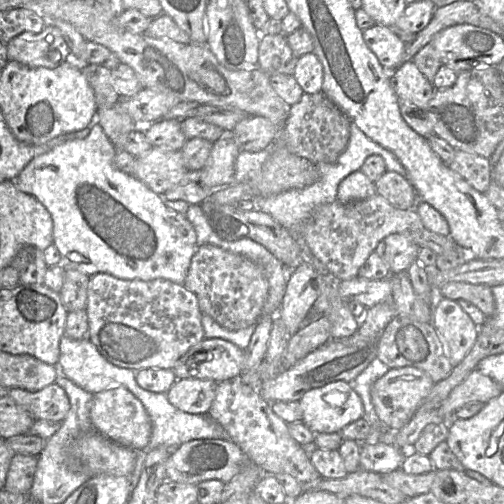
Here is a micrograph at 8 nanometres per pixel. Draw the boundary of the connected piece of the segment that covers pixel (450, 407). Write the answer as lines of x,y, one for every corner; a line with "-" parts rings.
475,368
442,402
441,417
452,419
454,413
464,405
472,402
485,404
499,396
502,391
503,389
494,380

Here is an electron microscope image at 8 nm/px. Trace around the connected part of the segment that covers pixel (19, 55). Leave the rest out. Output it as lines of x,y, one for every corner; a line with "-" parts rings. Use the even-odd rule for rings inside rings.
48,24
39,33
21,33
6,47
8,61
17,61
31,68
56,68
71,59
70,49
60,30

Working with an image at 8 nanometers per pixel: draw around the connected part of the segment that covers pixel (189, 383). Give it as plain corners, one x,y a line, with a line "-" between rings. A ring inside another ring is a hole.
183,378
166,393
169,402
177,409
190,414
206,414
216,395
217,382
213,380

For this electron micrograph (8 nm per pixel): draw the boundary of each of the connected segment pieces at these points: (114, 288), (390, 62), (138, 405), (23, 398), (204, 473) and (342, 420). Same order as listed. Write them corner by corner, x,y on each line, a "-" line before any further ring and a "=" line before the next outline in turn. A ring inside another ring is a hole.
110,274
90,276
87,289
86,312
88,316
87,338
110,363
135,371
146,368
172,369
186,352
204,338
201,312
196,295
184,284
166,279
124,280
=
376,24
362,31
362,35
366,45
386,71
392,72
404,63
406,43
393,29
=
115,386
93,396
90,419
94,429
105,437
135,451
144,450
150,440
152,424
141,401
127,388
=
57,383
35,392
10,388
8,396
29,412
35,420
62,422
70,409
67,393
=
195,439
181,444
166,463
166,476
177,483
198,484
208,480
229,482
246,464
241,448
231,440
=
331,382
306,392
298,401
303,413
302,423
314,434
340,432
344,427
364,416
362,400
352,388
352,382

